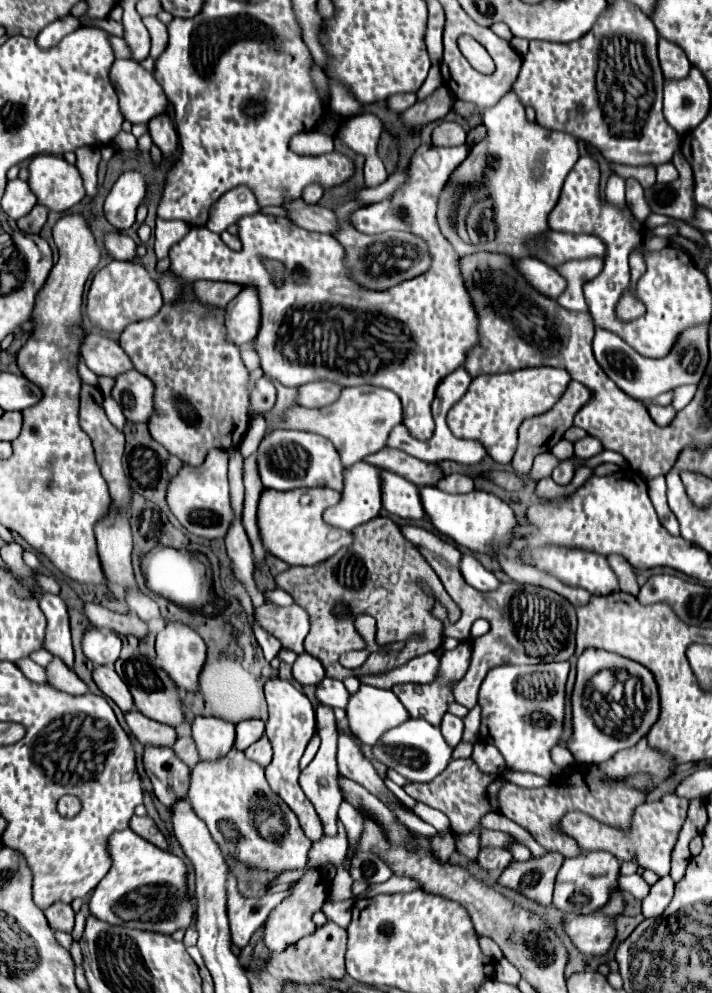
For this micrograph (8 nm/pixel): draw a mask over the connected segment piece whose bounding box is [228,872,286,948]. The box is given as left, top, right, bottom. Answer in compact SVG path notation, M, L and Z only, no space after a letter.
M228 874L228 918L232 928L232 942L244 948L256 928L268 918L270 910L286 898L286 890L266 894L264 898L244 898L238 894L236 878Z

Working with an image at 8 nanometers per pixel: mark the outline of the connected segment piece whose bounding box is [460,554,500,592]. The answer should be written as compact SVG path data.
M462 554L460 560L460 574L464 576L464 580L474 586L480 592L490 592L496 590L500 586L500 582L496 580L496 576L492 572L488 572L474 556L470 554Z

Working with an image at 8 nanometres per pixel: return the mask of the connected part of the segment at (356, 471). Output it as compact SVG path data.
M360 462L344 468L340 504L324 512L324 522L334 528L352 530L380 514L380 468Z

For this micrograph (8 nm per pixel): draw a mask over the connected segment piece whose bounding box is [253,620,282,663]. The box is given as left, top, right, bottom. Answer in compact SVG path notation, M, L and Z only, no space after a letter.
M255 620L253 622L253 632L257 643L263 650L265 659L270 663L282 648L280 641L260 628Z

